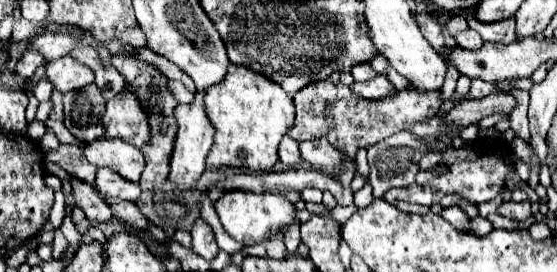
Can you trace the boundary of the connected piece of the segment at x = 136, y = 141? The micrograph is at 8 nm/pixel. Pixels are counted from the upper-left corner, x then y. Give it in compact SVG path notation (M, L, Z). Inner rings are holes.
M127 87L119 99L107 101L107 111L101 121L105 127L103 137L123 139L135 147L143 147L149 141L147 115L131 93L131 87Z

